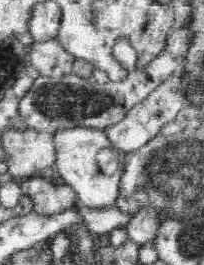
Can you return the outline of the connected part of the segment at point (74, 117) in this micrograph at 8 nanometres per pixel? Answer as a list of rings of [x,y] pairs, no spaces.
[[[169,39],[169,45],[165,45],[165,47],[142,69],[142,70],[130,70],[130,74],[127,75],[125,79],[119,80],[119,81],[109,81],[106,83],[96,83],[89,81],[89,78],[83,78],[77,74],[74,74],[73,72],[67,73],[67,75],[62,75],[62,77],[50,77],[39,74],[38,77],[35,77],[33,79],[33,83],[29,89],[27,89],[27,92],[23,97],[18,98],[18,104],[17,104],[17,113],[18,116],[21,118],[22,123],[24,123],[27,130],[34,130],[39,135],[41,133],[47,133],[49,135],[52,135],[55,137],[59,131],[65,131],[65,129],[79,129],[79,127],[84,127],[85,129],[97,129],[102,130],[106,125],[109,125],[110,123],[119,121],[123,116],[124,113],[134,105],[137,105],[142,99],[145,99],[156,87],[159,87],[161,83],[165,83],[165,81],[169,81],[171,77],[178,71],[179,67],[182,65],[182,59],[185,55],[185,47],[183,47],[183,44],[171,44],[171,39]]]

